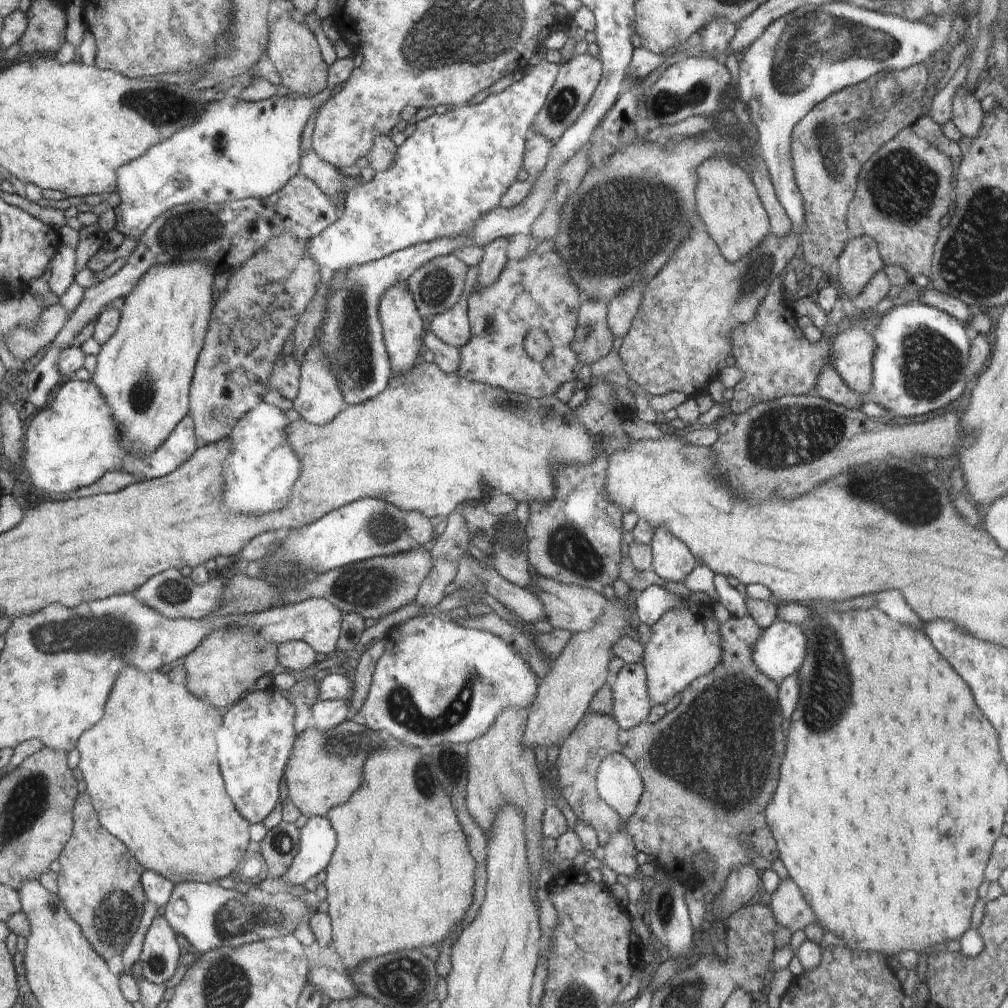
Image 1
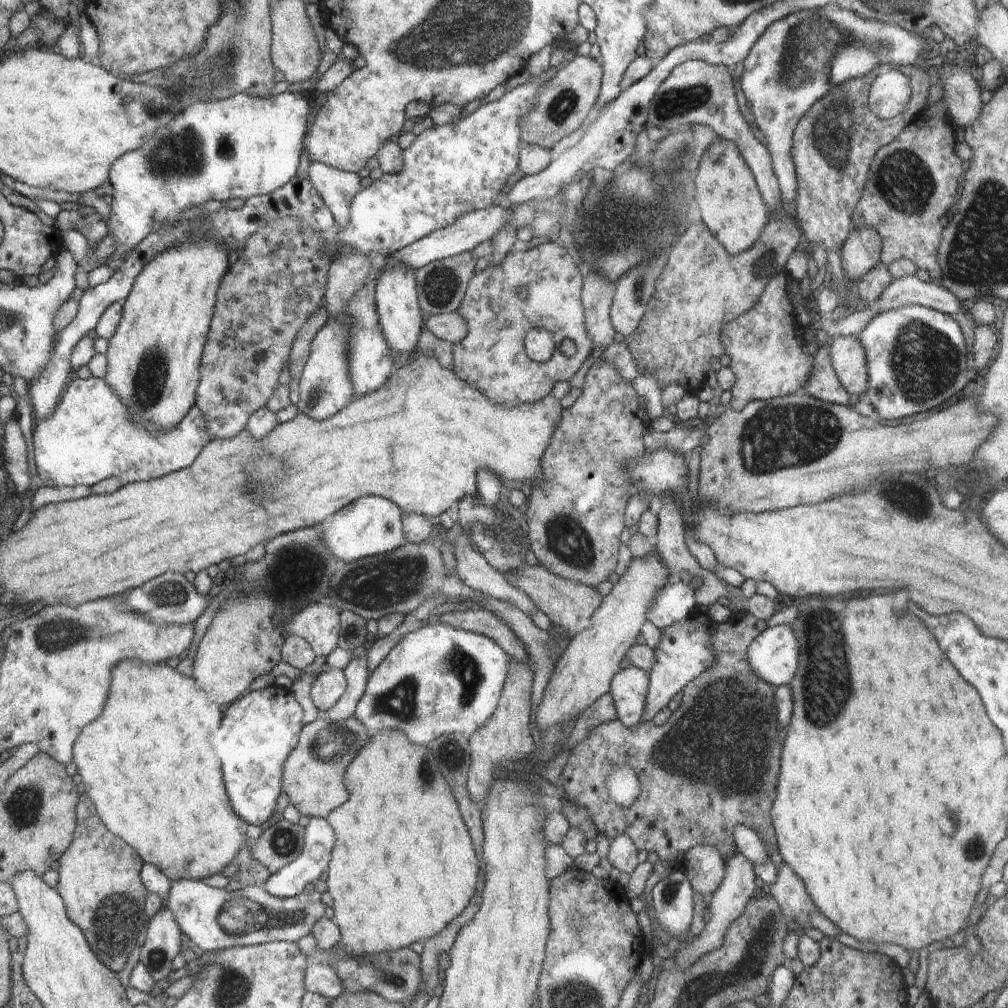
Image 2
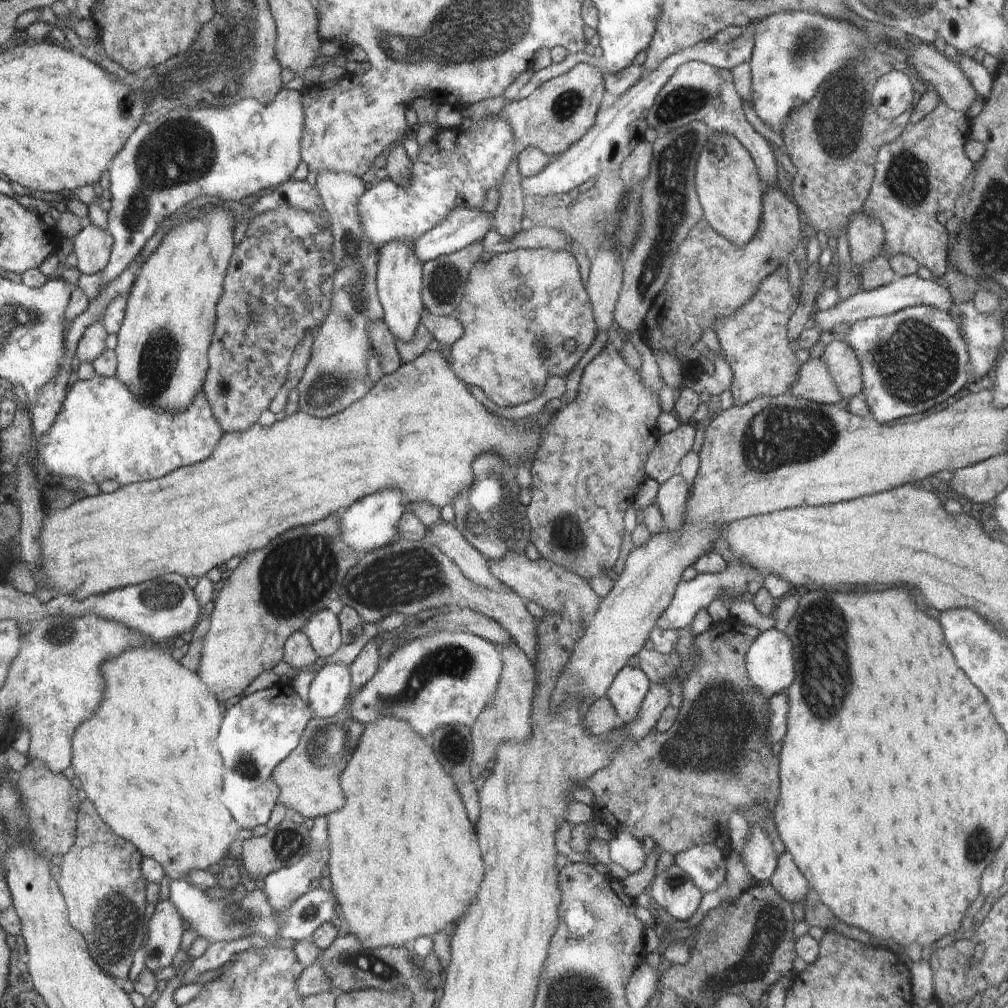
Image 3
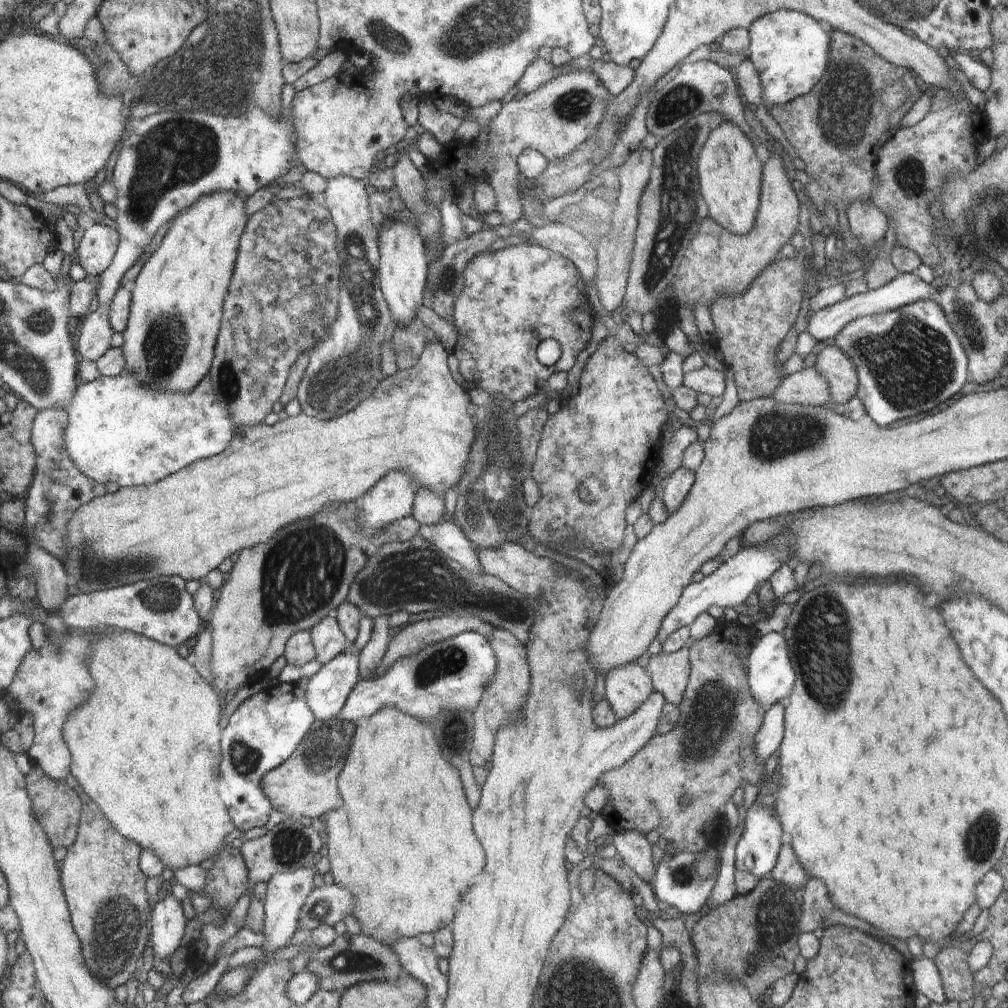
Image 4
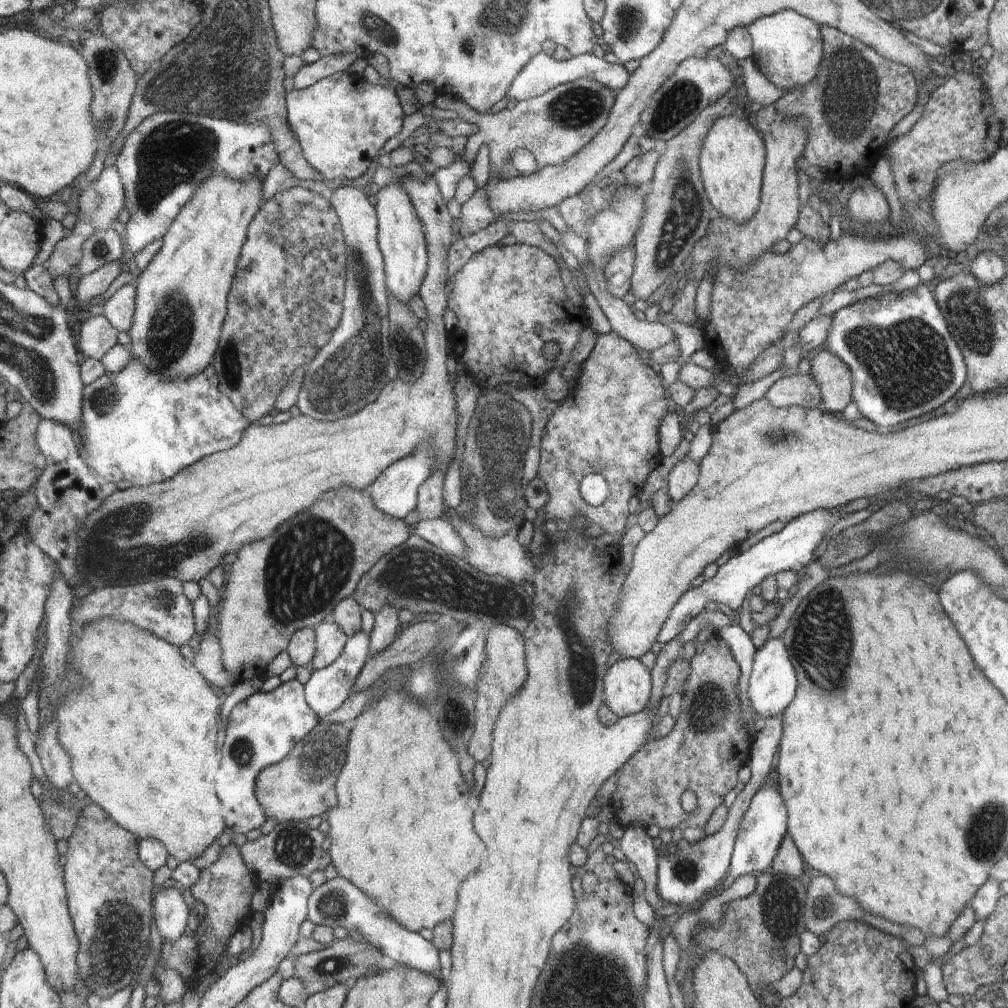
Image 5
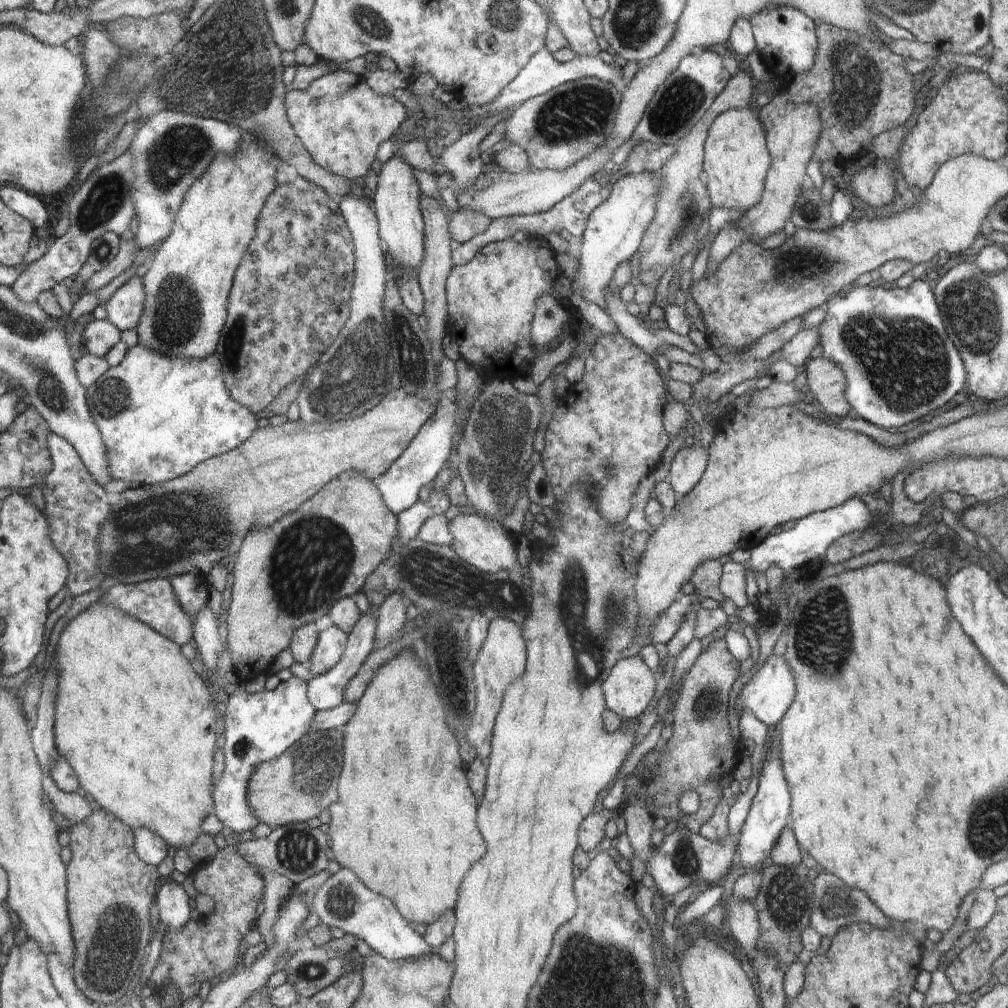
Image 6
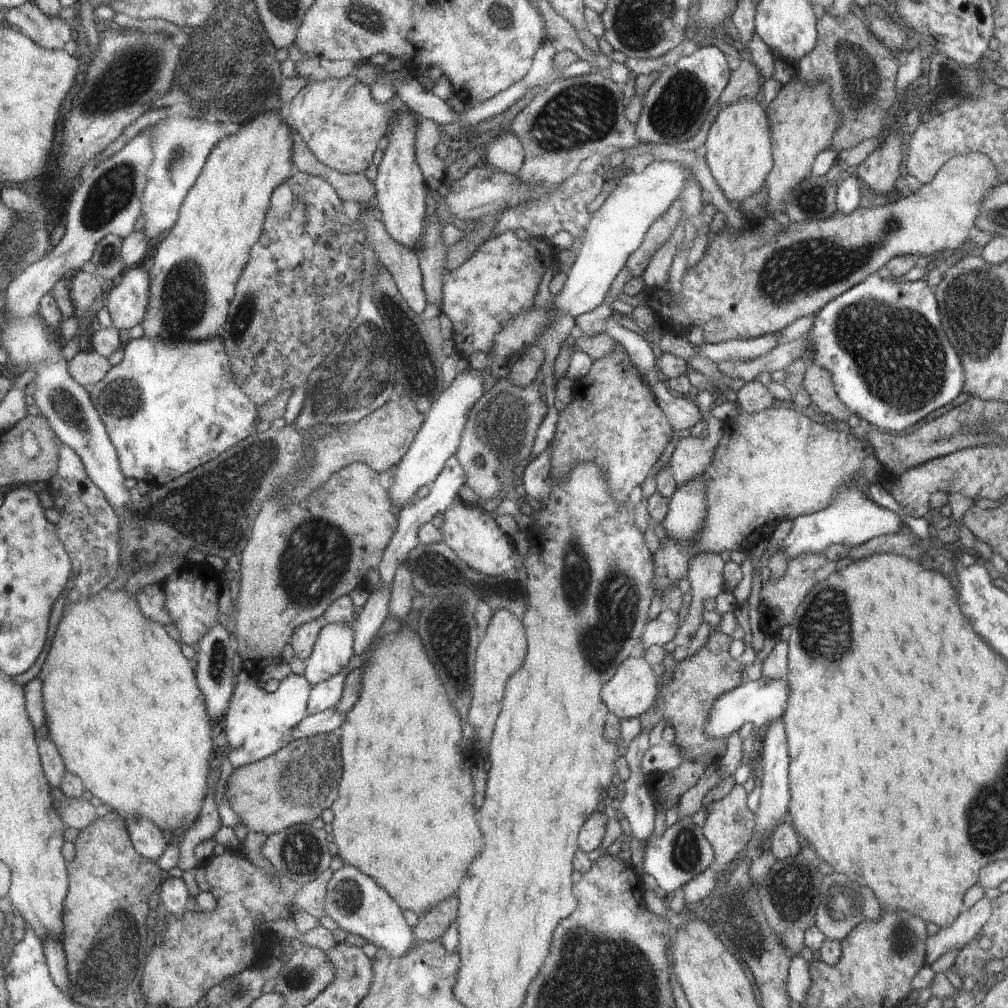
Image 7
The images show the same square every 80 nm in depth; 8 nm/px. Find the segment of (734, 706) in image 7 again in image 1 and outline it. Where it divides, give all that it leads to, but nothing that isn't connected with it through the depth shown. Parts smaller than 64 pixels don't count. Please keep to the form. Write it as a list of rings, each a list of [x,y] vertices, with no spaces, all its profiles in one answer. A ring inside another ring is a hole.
[[[776,619],[763,631],[753,660],[777,685],[798,672],[805,657],[805,634],[795,623]]]

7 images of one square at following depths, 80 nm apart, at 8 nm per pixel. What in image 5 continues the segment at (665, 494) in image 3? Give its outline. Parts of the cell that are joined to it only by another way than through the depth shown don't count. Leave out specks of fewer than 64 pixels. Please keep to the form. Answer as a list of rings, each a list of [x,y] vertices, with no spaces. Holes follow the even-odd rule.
[[[684,457],[668,474],[667,493],[673,502],[683,499],[699,482],[701,468],[699,462],[689,457]]]

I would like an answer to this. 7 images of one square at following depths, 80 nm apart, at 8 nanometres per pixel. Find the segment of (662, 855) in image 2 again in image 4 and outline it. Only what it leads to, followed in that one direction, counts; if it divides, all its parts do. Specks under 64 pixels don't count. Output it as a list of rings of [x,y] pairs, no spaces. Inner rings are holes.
[[[717,620],[717,628],[712,634],[699,641],[691,639],[688,645],[691,671],[682,702],[678,705],[680,709],[678,723],[668,733],[655,735],[622,767],[603,774],[604,785],[608,787],[610,797],[599,814],[602,814],[609,824],[623,830],[634,830],[643,835],[656,830],[661,844],[670,852],[680,850],[699,853],[712,846],[718,846],[718,842],[724,836],[727,822],[725,816],[720,814],[722,806],[728,802],[734,788],[742,786],[742,782],[756,784],[762,778],[764,768],[764,763],[758,762],[754,746],[755,736],[762,730],[767,710],[752,696],[744,670],[746,659],[742,659],[737,653],[735,640],[727,636],[738,632],[742,632],[749,642],[748,656],[758,636],[754,626],[744,626],[738,621],[730,623]],[[682,795],[690,797],[687,805],[680,802]]]

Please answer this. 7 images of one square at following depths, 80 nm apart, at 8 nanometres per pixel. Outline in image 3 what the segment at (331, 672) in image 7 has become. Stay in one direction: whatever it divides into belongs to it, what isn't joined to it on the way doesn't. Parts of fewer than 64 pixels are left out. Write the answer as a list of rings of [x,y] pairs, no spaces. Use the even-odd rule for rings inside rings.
[[[328,609],[317,612],[305,624],[302,631],[307,633],[320,658],[332,656],[343,644],[339,618]]]

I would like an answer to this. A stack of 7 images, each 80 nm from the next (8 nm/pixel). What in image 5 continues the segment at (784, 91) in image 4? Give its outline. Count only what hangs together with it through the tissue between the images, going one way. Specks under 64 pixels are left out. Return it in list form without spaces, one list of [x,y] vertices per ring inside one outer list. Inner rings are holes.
[[[792,9],[756,19],[747,26],[753,42],[755,65],[784,92],[807,86],[807,82],[816,76],[822,60],[823,42],[819,27],[815,21]]]

